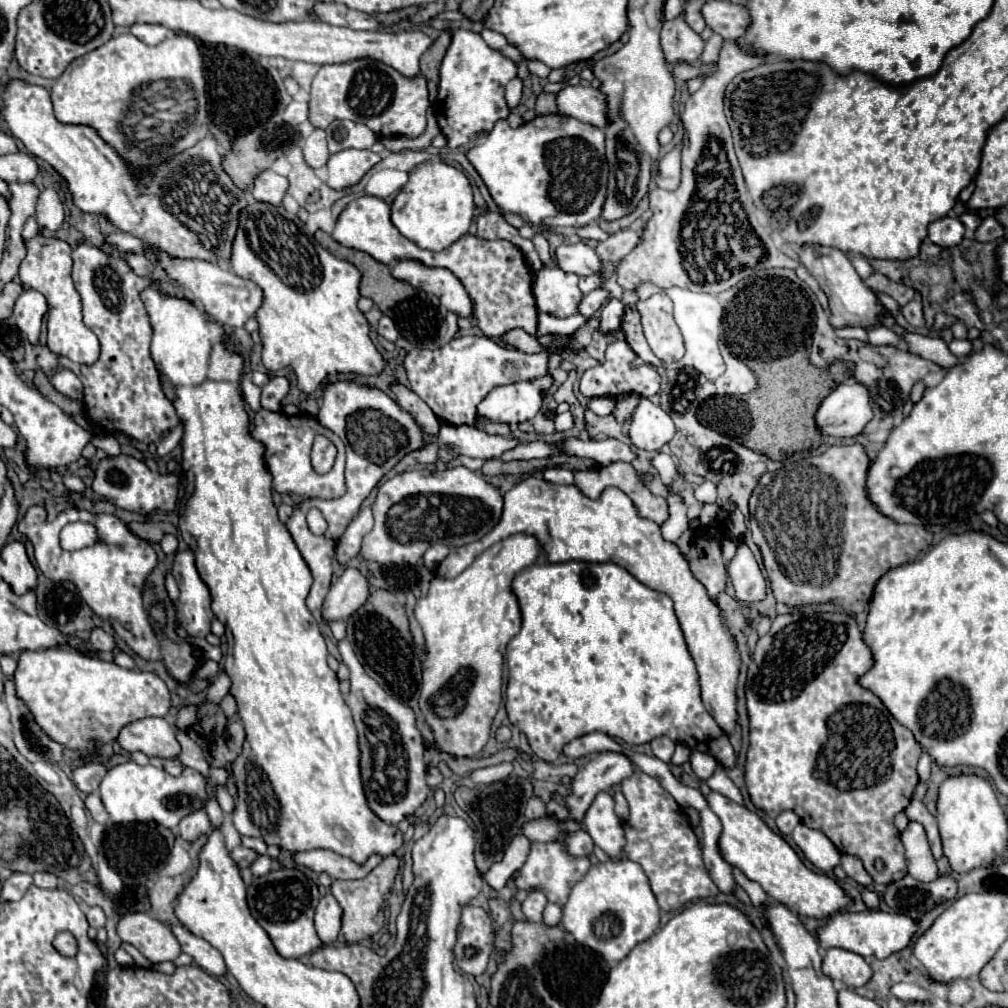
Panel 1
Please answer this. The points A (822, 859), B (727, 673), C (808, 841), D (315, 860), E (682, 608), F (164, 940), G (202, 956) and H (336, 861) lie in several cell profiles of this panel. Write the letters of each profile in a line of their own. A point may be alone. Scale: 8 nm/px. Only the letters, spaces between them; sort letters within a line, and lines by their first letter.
A C
B E
D H
F
G

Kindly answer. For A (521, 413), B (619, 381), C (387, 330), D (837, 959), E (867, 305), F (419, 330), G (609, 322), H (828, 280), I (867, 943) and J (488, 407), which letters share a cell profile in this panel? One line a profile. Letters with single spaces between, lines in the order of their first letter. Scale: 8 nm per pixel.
A J
B
C
D
E H
F
G
I

